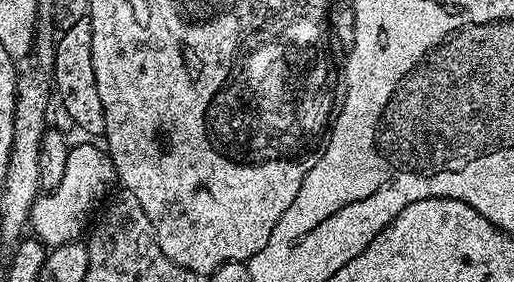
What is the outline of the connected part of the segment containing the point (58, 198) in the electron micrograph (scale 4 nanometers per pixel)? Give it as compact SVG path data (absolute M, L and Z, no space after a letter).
M82 142L86 143L71 146L60 185L37 197L30 209L28 223L31 232L50 247L73 242L81 236L79 234L82 229L85 230L93 216L92 211L96 211L99 206L98 201L116 179L114 163L111 162L109 154L103 148L100 150L88 144L91 142Z

